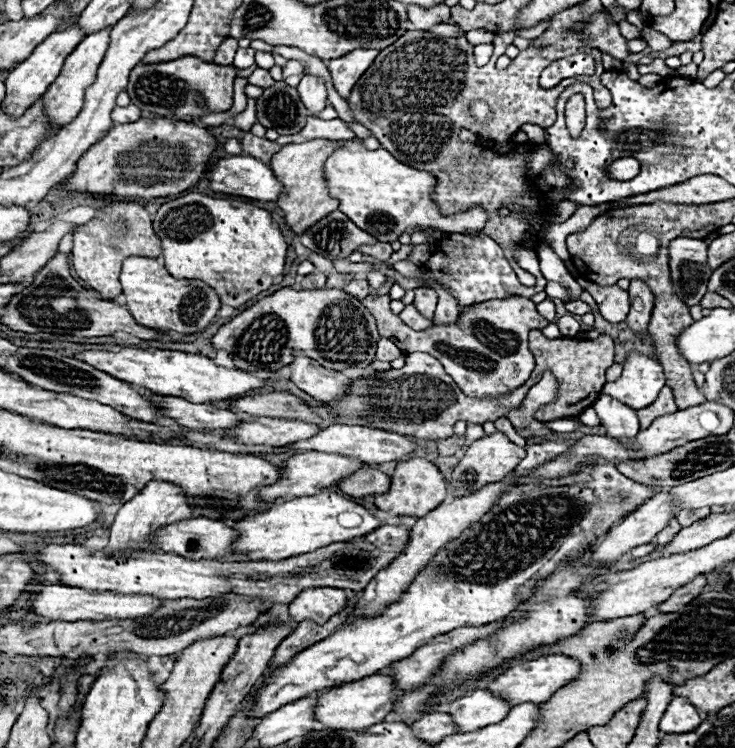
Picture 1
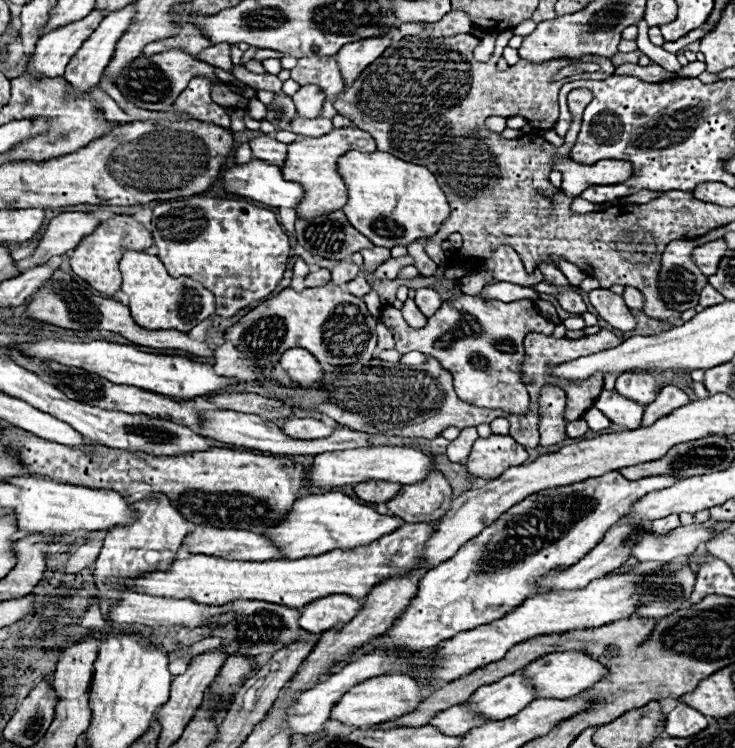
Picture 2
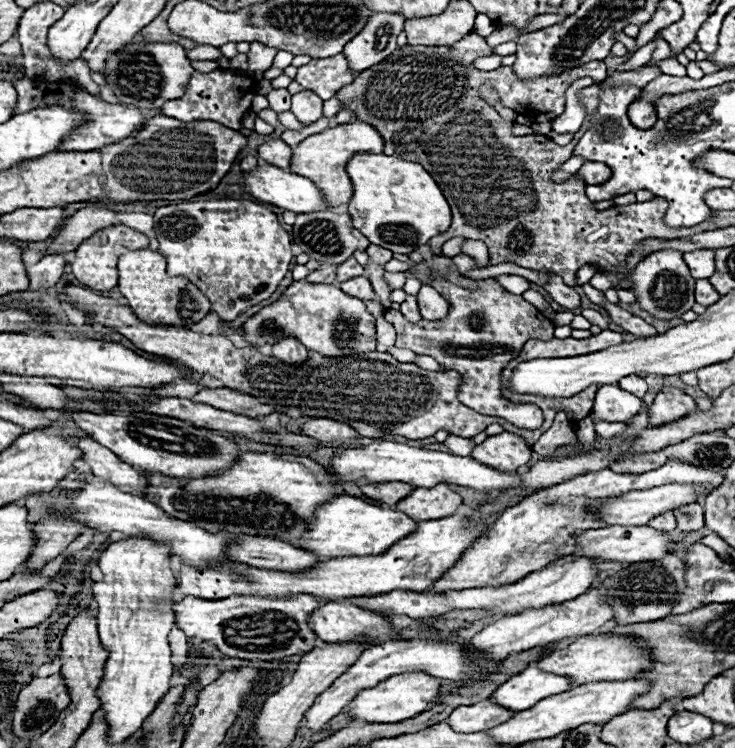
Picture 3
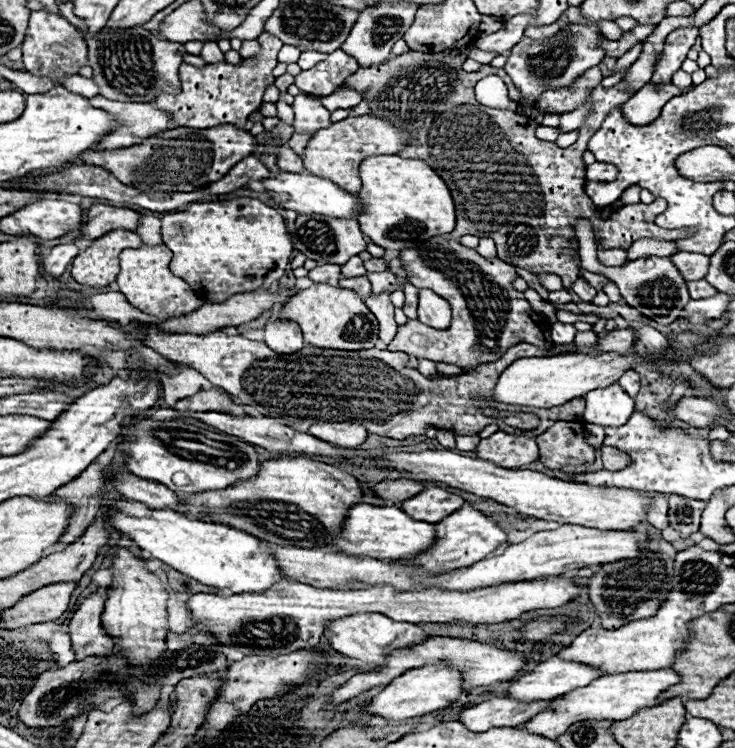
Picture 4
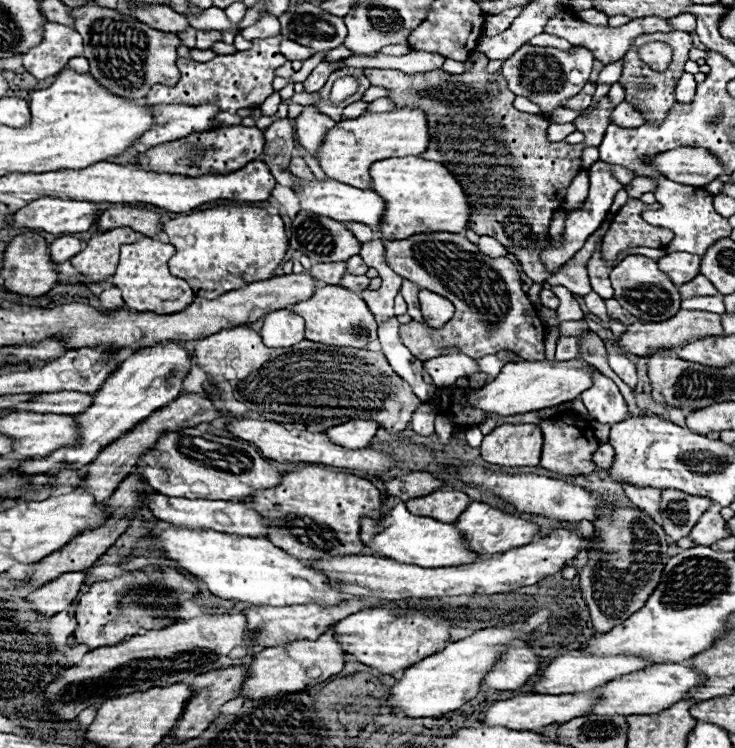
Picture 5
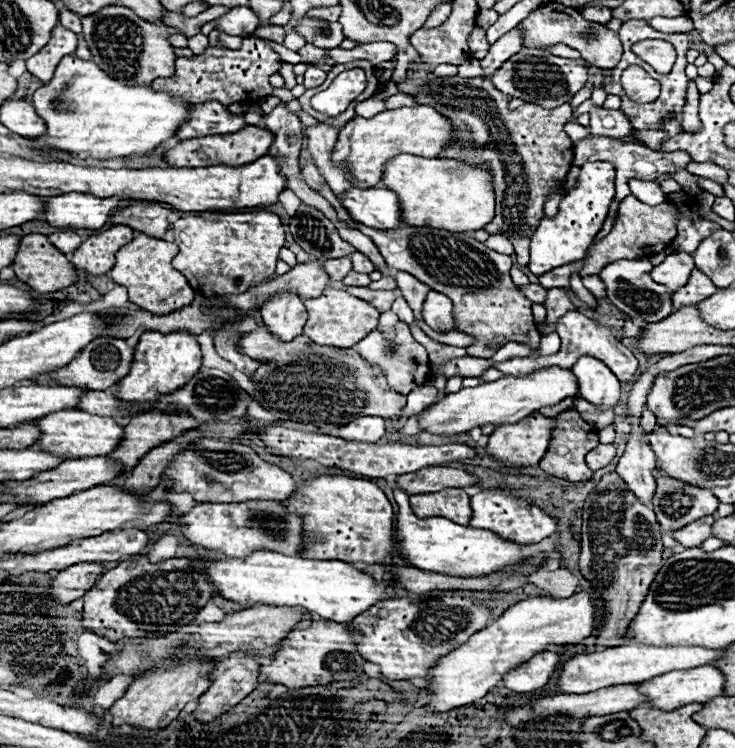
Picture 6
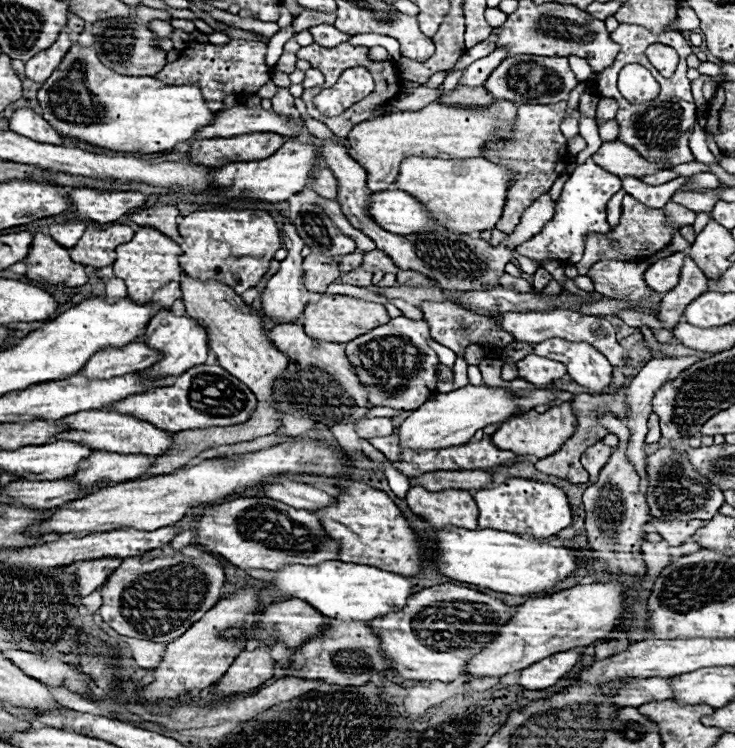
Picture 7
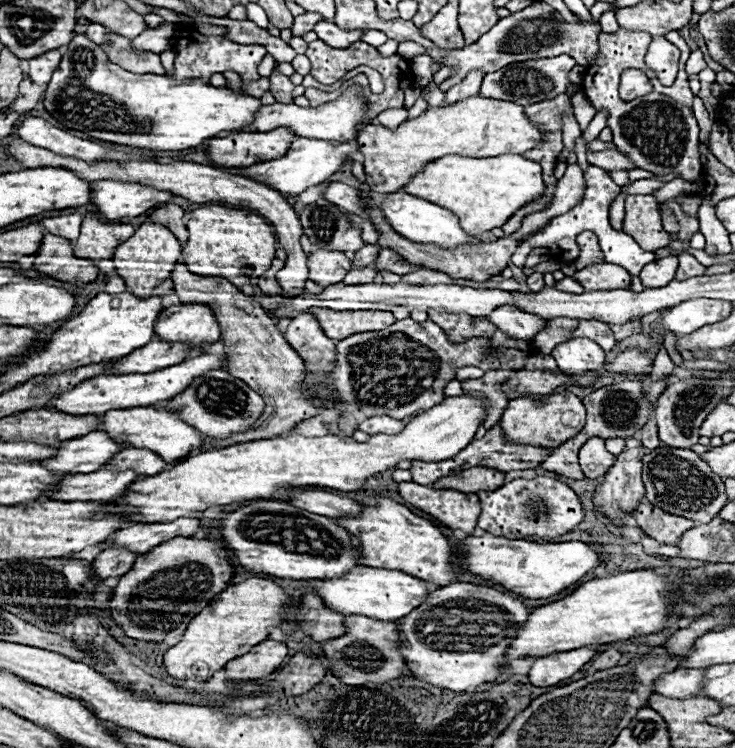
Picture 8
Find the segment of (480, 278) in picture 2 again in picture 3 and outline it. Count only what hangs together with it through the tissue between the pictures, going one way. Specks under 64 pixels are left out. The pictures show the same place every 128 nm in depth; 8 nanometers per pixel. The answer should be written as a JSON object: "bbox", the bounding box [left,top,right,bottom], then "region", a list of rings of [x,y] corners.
{"bbox":[495,275,532,295],"region":[[[502,275],[495,278],[500,285],[512,294],[522,295],[531,288],[532,283],[521,276]]]}

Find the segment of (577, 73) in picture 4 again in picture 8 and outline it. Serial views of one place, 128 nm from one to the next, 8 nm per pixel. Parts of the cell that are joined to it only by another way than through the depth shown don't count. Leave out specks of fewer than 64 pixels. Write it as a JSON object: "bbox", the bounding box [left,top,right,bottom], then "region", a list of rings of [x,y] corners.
{"bbox":[480,54,576,106],"region":[[[560,54],[554,58],[540,58],[540,60],[526,60],[526,62],[516,62],[506,68],[500,68],[498,72],[486,74],[482,82],[480,96],[482,98],[494,98],[494,100],[508,100],[516,102],[522,106],[534,104],[536,100],[548,100],[552,96],[558,96],[560,92],[566,90],[568,82],[568,72],[576,66],[574,58],[568,54]]]}

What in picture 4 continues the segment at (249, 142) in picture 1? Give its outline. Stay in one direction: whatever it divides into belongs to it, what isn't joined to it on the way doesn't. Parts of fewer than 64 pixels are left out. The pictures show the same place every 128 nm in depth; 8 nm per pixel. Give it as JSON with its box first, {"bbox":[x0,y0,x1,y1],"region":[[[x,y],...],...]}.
{"bbox":[278,146,306,172],"region":[[[288,146],[280,148],[280,156],[278,156],[278,166],[282,172],[306,172],[302,158]]]}

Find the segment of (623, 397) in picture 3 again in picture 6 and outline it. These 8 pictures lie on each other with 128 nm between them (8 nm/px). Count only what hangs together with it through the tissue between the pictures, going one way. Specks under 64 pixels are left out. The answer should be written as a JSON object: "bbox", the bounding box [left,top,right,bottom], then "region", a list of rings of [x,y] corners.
{"bbox":[572,356,620,408],"region":[[[580,356],[572,366],[578,378],[580,396],[600,408],[612,408],[620,398],[620,382],[602,360],[592,356]]]}

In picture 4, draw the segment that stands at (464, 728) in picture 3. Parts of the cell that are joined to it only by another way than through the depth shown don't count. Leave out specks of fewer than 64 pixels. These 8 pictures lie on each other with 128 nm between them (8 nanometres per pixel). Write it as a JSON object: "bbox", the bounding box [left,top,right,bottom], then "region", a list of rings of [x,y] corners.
{"bbox":[458,698,552,732],"region":[[[492,698],[462,710],[458,720],[464,722],[468,728],[472,728],[472,732],[486,732],[488,728],[500,728],[500,726],[520,728],[536,714],[550,708],[552,708],[552,700],[520,702],[514,698]]]}

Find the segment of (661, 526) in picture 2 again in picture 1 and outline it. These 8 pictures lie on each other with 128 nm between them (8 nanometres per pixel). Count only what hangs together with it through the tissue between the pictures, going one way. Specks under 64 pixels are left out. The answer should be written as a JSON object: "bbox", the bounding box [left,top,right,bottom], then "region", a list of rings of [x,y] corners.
{"bbox":[656,518,680,544],"region":[[[672,518],[670,522],[668,522],[668,526],[664,526],[660,532],[658,532],[658,536],[656,536],[656,542],[658,544],[668,544],[670,540],[672,540],[672,536],[676,536],[676,532],[680,532],[680,524],[676,524],[676,518]]]}

